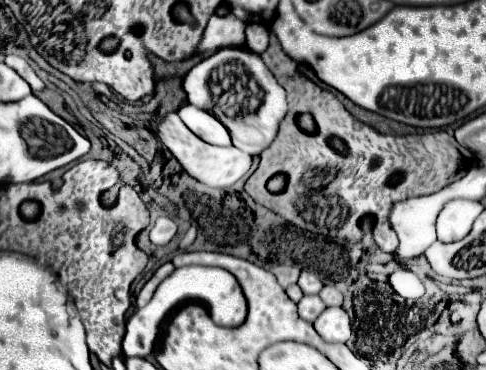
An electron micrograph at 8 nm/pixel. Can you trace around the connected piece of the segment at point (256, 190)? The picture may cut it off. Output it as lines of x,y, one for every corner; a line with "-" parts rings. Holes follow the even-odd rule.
273,34
271,44
261,54
261,58
277,82
289,92
289,112
279,126
277,138
267,150
259,154
261,162
245,182
245,192
255,202
277,212
297,228
349,242
359,242
363,238
361,220
363,216
371,216
375,228
375,244
383,252
393,252
399,244
397,234
389,222
393,204
397,200
433,194
453,182
461,164
461,154
453,136
447,132
389,136
353,120
353,116
343,108
333,92
321,90
297,72
297,64
283,54
-
303,112
311,112
315,118
317,130
313,134
307,134
297,126
297,116
-
333,136
345,142
345,154
329,148
327,140
-
275,174
287,176
287,188
279,194
271,194
265,188
267,180
-
395,174
401,174
399,182
393,182

